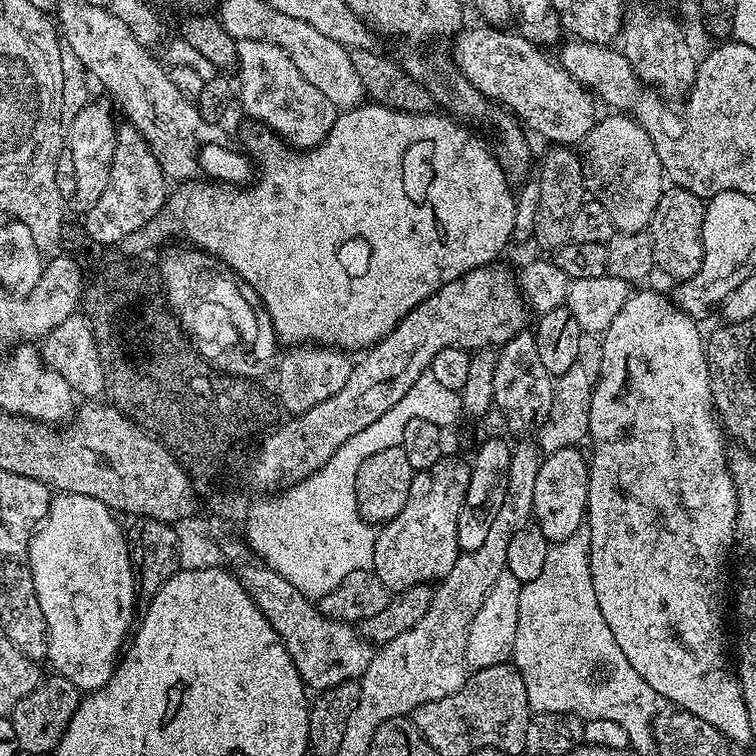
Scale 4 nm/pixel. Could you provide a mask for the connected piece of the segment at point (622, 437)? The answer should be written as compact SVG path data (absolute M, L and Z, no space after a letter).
M636 290L629 296L626 306L622 306L622 310L618 310L618 318L614 318L614 322L610 322L610 326L602 334L604 345L600 348L600 377L597 375L592 385L588 430L590 443L592 442L592 456L590 452L590 463L588 466L588 515L586 517L586 523L590 530L590 578L594 582L594 595L598 597L598 610L602 610L602 618L606 618L606 626L610 626L610 634L614 634L614 642L618 642L618 650L622 650L622 654L626 654L626 662L630 662L630 666L634 666L634 670L638 670L638 674L642 674L642 678L646 678L646 686L650 686L650 690L654 690L661 701L669 700L672 706L675 706L677 709L702 718L702 722L710 722L710 726L714 726L723 734L725 741L731 742L733 745L735 745L734 743L748 744L751 742L752 736L754 736L754 729L750 726L750 714L746 714L746 702L742 698L742 690L740 689L737 673L734 671L730 660L728 664L728 640L724 637L724 567L727 566L728 560L730 564L730 557L734 552L734 541L736 539L736 491L734 490L732 475L728 469L728 452L726 451L726 447L724 448L726 436L722 431L721 421L718 419L718 413L712 402L710 378L708 377L706 340L703 335L700 337L700 332L696 329L696 326L698 326L697 321L680 311L667 295L663 296L660 292L640 292L640 290Z

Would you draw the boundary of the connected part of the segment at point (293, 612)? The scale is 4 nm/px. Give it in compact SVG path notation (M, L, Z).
M248 562L241 568L244 569L238 572L240 584L246 594L250 594L254 606L262 610L266 622L274 626L274 634L282 638L286 654L290 654L305 689L313 693L325 692L330 690L330 686L338 686L347 680L359 681L370 666L374 648L358 635L353 625L323 616L319 607L304 596L298 586L290 586L282 574L267 564Z

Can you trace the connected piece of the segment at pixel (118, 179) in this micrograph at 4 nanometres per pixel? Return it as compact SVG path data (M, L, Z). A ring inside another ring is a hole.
M121 123L116 129L116 153L108 185L102 190L102 198L83 217L84 228L96 244L119 245L128 234L146 226L168 202L169 195L170 181L162 174L162 166L158 166L146 138L133 124Z

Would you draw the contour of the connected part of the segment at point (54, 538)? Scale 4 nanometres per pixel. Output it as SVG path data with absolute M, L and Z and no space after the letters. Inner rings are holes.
M61 492L51 497L46 518L33 532L28 551L38 606L42 606L48 627L47 659L52 660L56 667L53 669L59 675L70 678L70 682L74 682L74 686L78 686L84 694L96 692L110 682L133 627L132 607L138 604L130 545L115 519L119 520L112 509L98 502L98 498Z

